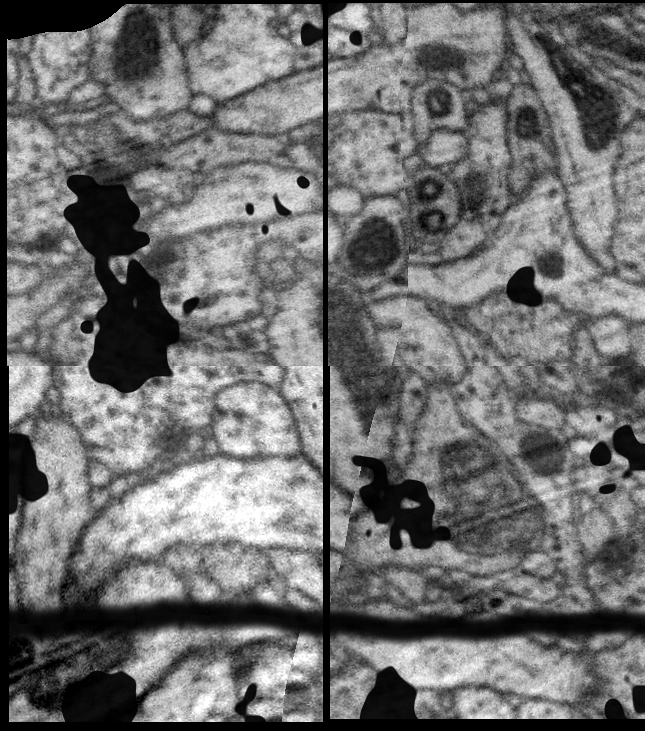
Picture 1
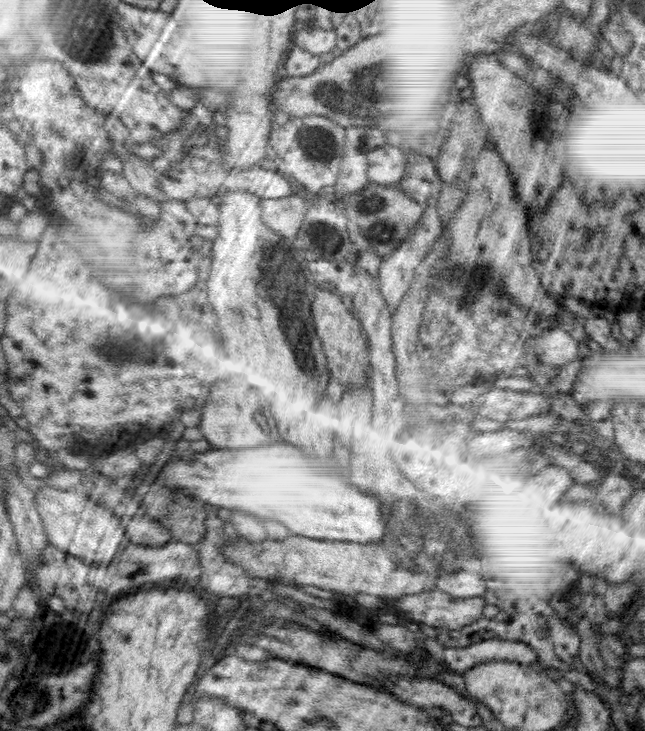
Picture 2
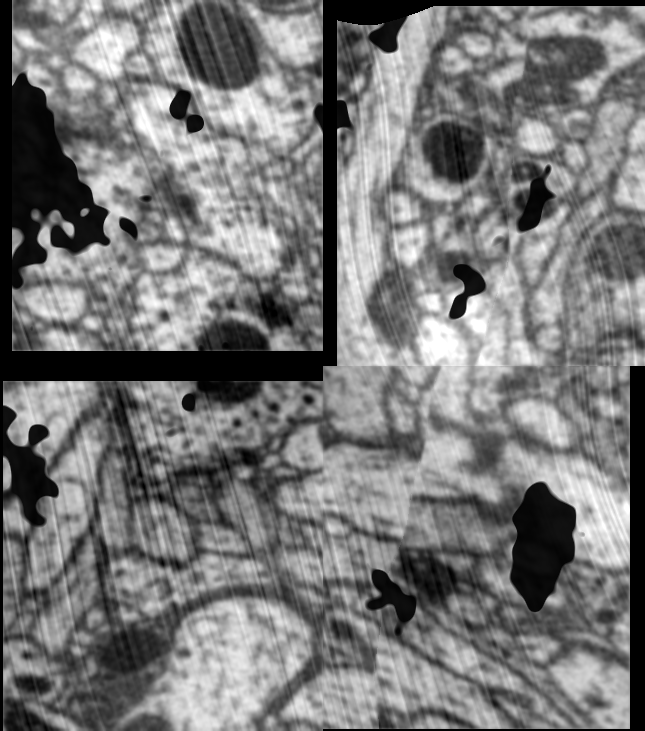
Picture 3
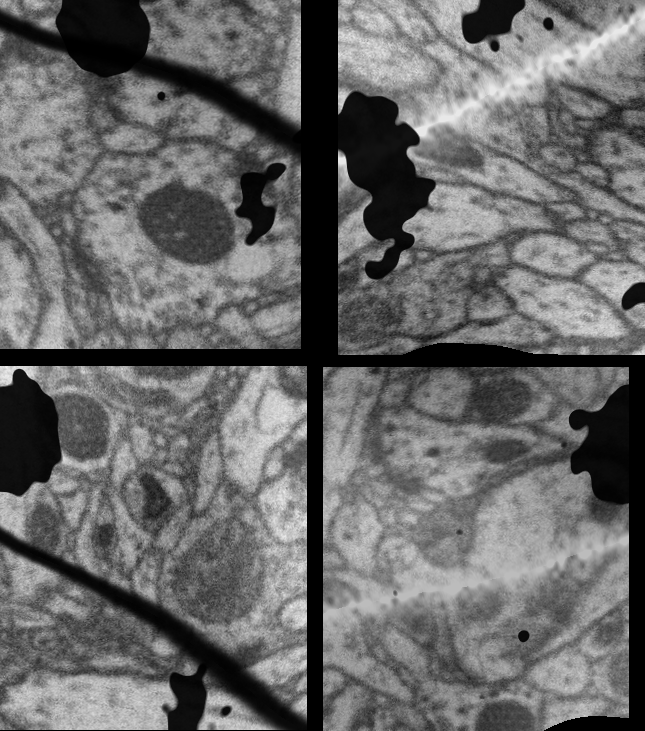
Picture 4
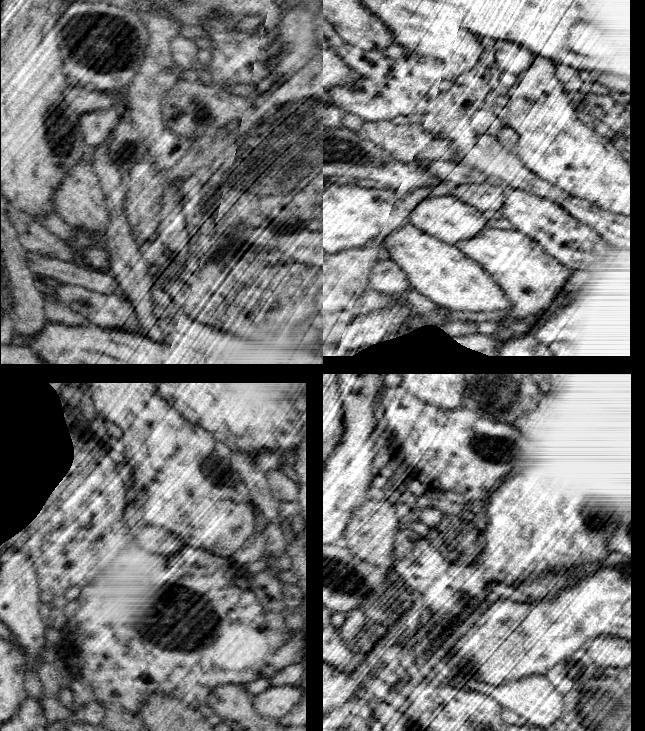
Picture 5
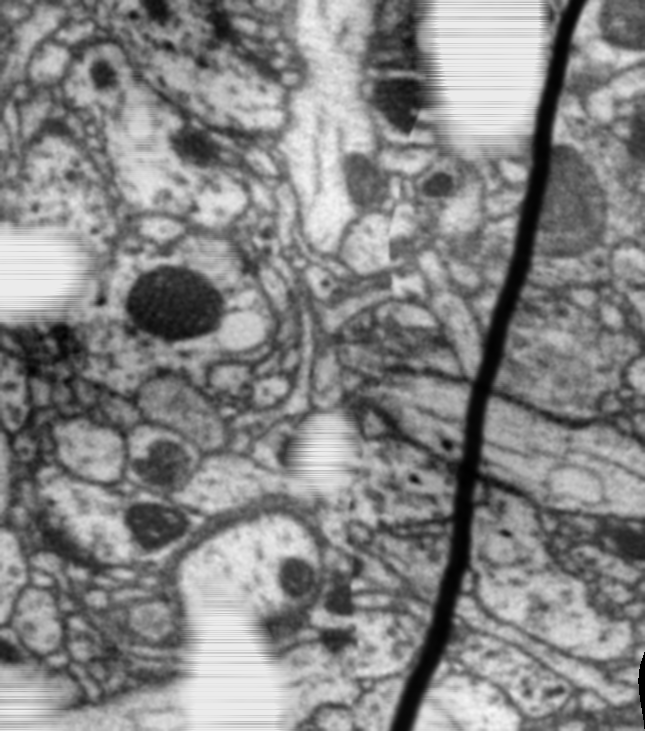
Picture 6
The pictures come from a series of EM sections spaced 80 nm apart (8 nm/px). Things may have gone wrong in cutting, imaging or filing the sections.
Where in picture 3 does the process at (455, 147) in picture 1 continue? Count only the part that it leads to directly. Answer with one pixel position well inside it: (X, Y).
(535, 138)

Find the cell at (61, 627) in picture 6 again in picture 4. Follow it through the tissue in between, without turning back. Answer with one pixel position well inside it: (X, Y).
(356, 531)

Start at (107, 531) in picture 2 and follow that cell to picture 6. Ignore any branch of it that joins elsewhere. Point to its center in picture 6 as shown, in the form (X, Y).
(99, 453)

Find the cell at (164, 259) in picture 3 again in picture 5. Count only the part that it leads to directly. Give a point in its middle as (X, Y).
(158, 541)

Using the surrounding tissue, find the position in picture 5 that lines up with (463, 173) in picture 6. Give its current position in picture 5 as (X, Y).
(147, 140)

